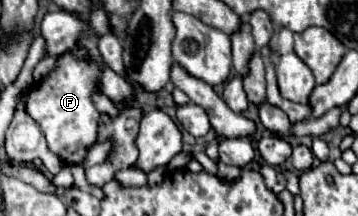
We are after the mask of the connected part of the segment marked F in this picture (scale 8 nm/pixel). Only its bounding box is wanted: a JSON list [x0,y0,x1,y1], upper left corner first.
[27,36,101,164]

